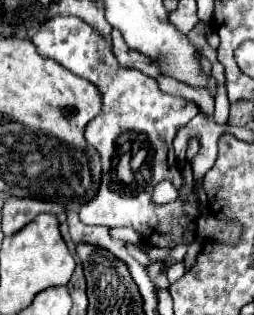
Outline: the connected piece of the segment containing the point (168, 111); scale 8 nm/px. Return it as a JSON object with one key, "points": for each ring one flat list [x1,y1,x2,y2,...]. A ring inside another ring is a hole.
{"points":[[48,17,44,23,40,23,40,27,36,27,32,43,36,45,40,55,56,59,74,75,94,83,102,95,102,111,88,123,84,133,88,145,92,145,102,157,102,183,96,197,80,209,80,221,88,225,132,227,144,235,146,243,170,249,182,241,184,227,188,225,188,241,192,241,198,215,194,197,190,195,188,203,174,201,170,205,156,207,152,203,152,191,162,179,170,179,176,187,182,185,180,165,174,157,172,139,176,131,198,113,198,105,194,101,164,93,158,87,158,81,150,75,144,75,136,69,120,67,112,55,110,41,102,39,90,25,86,25,78,17],[136,149,148,149,150,157,144,159,144,167,138,169,138,177,142,177,142,169,148,169,148,179,136,179,134,175,126,179,128,173,124,173,122,177,122,163,132,161]]}

